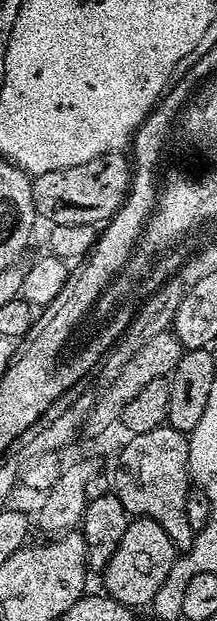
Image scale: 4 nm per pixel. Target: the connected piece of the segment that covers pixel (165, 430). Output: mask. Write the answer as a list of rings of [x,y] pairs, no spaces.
[[[167,423],[152,431],[133,434],[129,440],[118,457],[118,470],[112,473],[113,492],[117,493],[120,503],[124,503],[127,514],[160,523],[175,546],[185,546],[192,537],[192,530],[188,527],[188,510],[184,508],[192,487],[188,463],[189,436]]]

